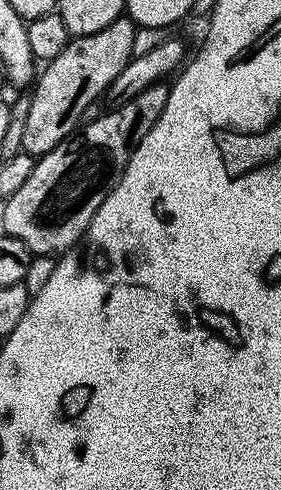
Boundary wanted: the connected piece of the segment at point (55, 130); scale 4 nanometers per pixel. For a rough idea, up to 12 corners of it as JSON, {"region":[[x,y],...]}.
{"region":[[133,20],[75,35],[29,93],[23,153],[60,146],[134,55]]}

